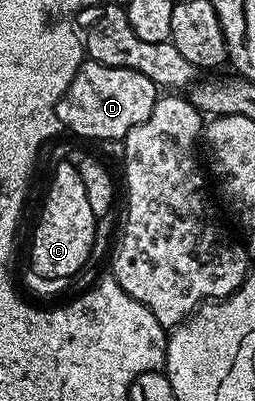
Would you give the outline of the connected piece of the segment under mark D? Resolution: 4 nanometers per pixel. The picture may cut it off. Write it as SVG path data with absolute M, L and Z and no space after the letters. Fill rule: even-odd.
M84 60L82 67L73 75L73 83L65 91L65 95L57 103L55 110L59 116L59 124L64 130L76 133L79 137L88 137L91 141L115 141L126 137L128 131L137 127L137 123L145 123L153 111L153 103L157 96L157 87L141 71L129 71L125 67L105 67L105 63Z

